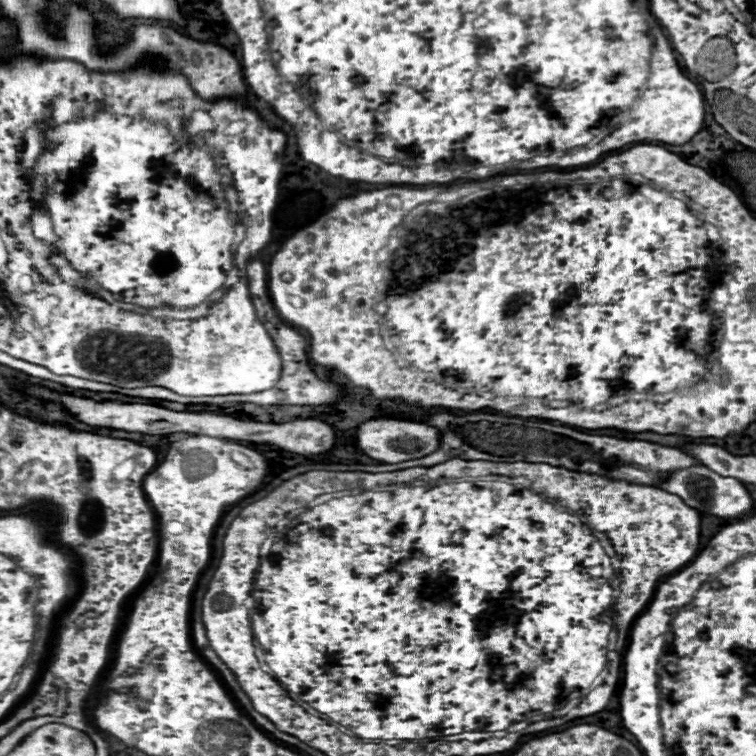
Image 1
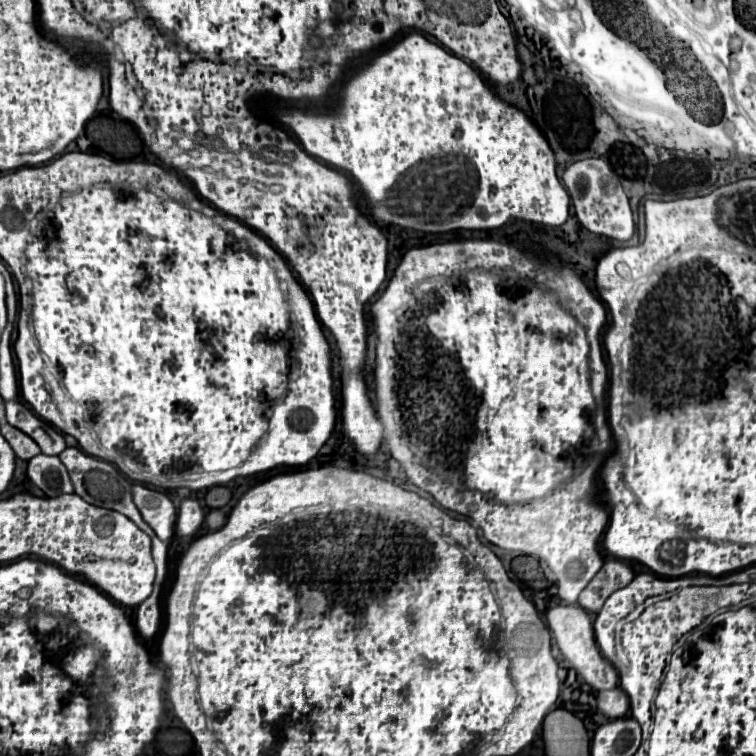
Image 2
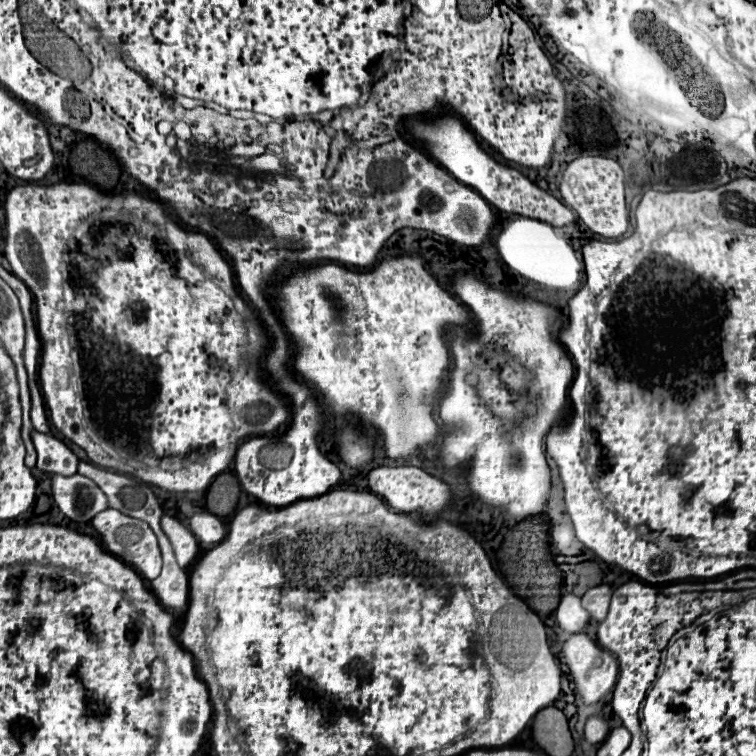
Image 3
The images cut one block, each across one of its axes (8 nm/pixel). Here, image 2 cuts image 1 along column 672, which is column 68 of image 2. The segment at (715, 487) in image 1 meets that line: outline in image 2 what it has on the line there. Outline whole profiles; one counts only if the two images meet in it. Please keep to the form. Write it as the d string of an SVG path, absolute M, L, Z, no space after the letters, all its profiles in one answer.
M38 454L28 462L28 478L48 496L56 498L60 494L72 494L74 486L70 482L68 470L58 456Z

